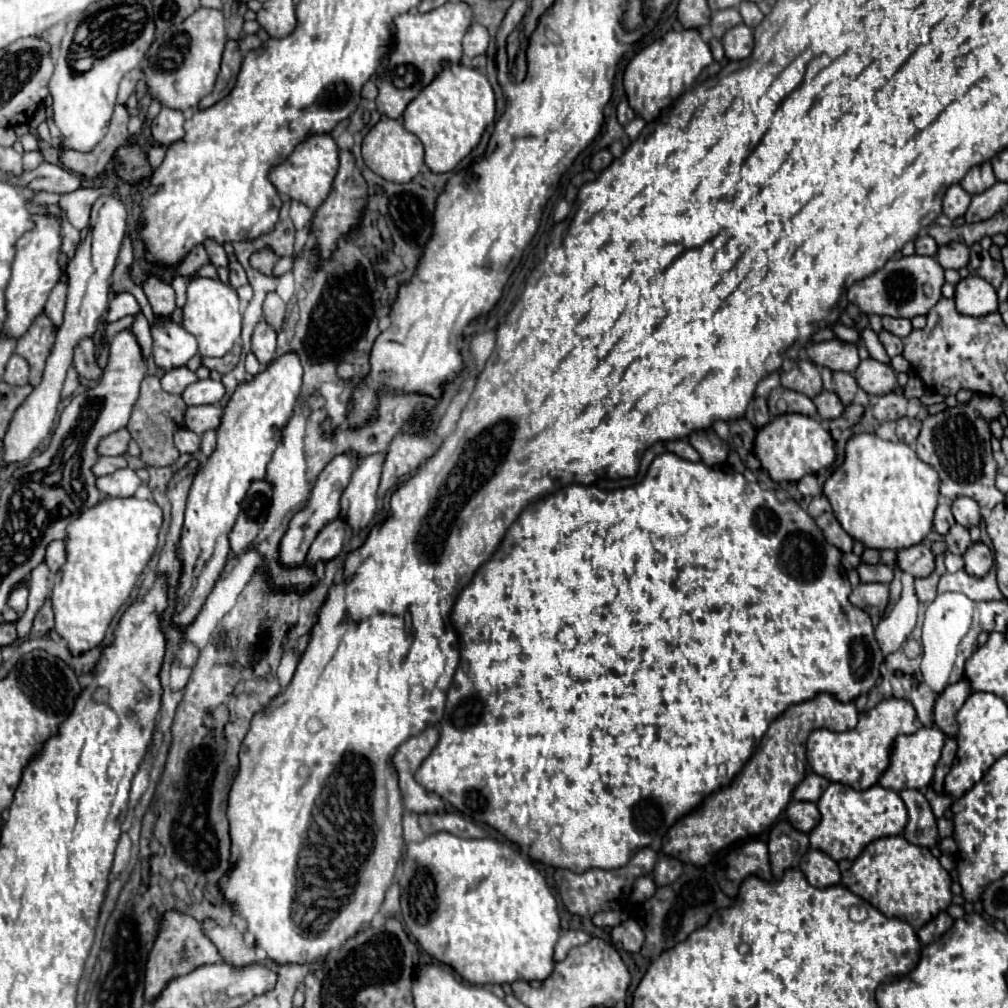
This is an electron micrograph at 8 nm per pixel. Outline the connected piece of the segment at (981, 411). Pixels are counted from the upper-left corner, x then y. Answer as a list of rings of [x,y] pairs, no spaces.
[[[974,393],[970,403],[946,409],[946,411],[936,413],[936,415],[928,415],[922,421],[922,431],[916,439],[916,453],[924,463],[932,465],[938,471],[938,475],[940,475],[940,495],[944,495],[948,499],[956,499],[956,497],[962,497],[962,495],[972,497],[984,511],[990,511],[998,503],[1004,501],[1004,493],[994,487],[994,477],[996,477],[998,467],[996,467],[996,461],[992,457],[990,429],[988,429],[988,421],[996,419],[1000,413],[1002,413],[1002,401],[1000,399],[996,399],[992,395]]]

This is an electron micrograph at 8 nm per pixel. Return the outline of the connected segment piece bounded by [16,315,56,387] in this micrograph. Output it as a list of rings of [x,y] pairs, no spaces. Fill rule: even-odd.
[[[40,315],[34,325],[18,339],[16,345],[16,355],[24,357],[30,365],[30,383],[36,387],[42,379],[44,373],[44,361],[54,345],[54,337],[56,337],[56,327],[54,323],[46,317]]]

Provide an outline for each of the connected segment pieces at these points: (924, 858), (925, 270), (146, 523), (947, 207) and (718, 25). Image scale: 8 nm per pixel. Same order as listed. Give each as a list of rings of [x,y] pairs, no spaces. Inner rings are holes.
[[[902,835],[872,841],[858,855],[852,867],[842,873],[842,885],[886,917],[898,917],[916,931],[924,927],[924,923],[932,921],[940,911],[946,911],[952,899],[950,873],[928,849],[922,853],[920,847],[908,843]]]
[[[910,255],[900,259],[888,259],[888,263],[868,275],[866,279],[854,283],[848,289],[848,301],[856,303],[860,313],[864,315],[888,315],[896,319],[914,319],[918,315],[926,315],[942,297],[940,287],[944,283],[944,269],[938,265],[934,257],[922,257],[922,255]],[[924,285],[932,287],[932,293],[924,293]]]
[[[108,497],[84,511],[68,525],[66,563],[52,583],[56,633],[68,643],[72,655],[102,643],[106,629],[130,597],[138,575],[150,561],[162,525],[162,509],[154,501],[136,497]]]
[[[960,185],[948,187],[948,191],[944,195],[944,215],[948,219],[956,219],[956,217],[964,215],[968,205],[970,205],[970,193],[968,191],[964,191]]]
[[[722,9],[722,11],[716,11],[716,13],[712,15],[710,31],[712,31],[712,35],[714,35],[716,39],[722,39],[722,35],[724,35],[728,29],[732,29],[732,27],[736,27],[736,25],[740,25],[740,23],[742,23],[742,17],[740,17],[738,9]]]

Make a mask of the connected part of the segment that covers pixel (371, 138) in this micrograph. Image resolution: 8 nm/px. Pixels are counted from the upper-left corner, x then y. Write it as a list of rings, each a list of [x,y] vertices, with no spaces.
[[[382,117],[364,137],[362,141],[362,157],[364,163],[380,177],[394,181],[394,183],[406,183],[414,179],[420,173],[420,167],[424,163],[424,147],[416,135],[406,131],[400,119],[388,119]]]

